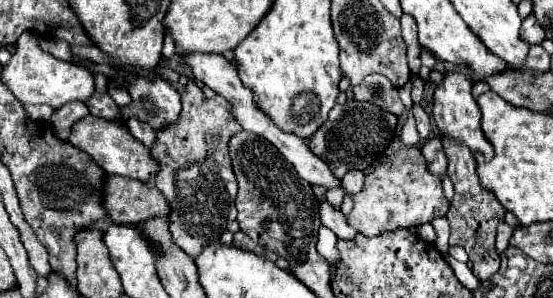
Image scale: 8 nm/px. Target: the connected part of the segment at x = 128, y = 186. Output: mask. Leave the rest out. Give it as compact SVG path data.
M108 174L104 200L104 208L110 220L116 224L120 222L138 226L148 218L170 216L170 204L166 202L166 198L162 198L162 192L132 178Z

